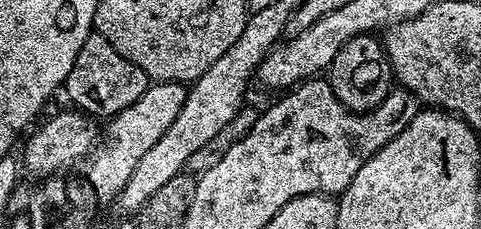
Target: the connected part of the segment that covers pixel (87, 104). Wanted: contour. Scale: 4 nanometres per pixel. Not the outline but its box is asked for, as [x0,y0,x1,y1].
[63,34,150,118]

